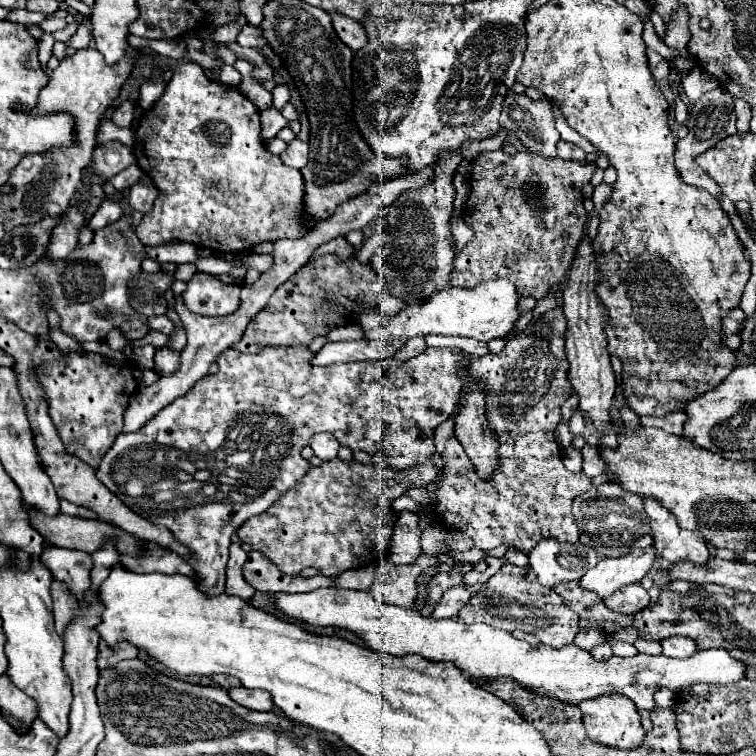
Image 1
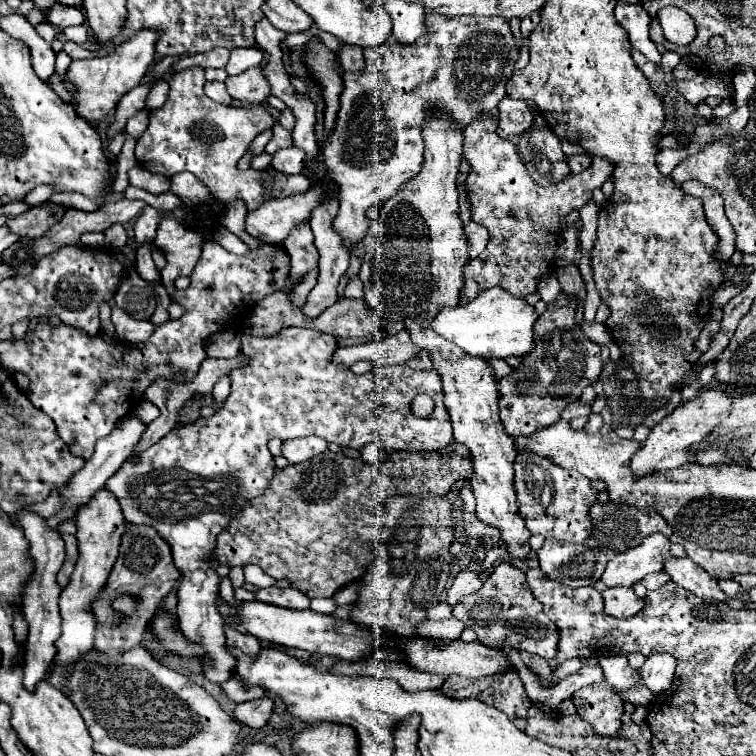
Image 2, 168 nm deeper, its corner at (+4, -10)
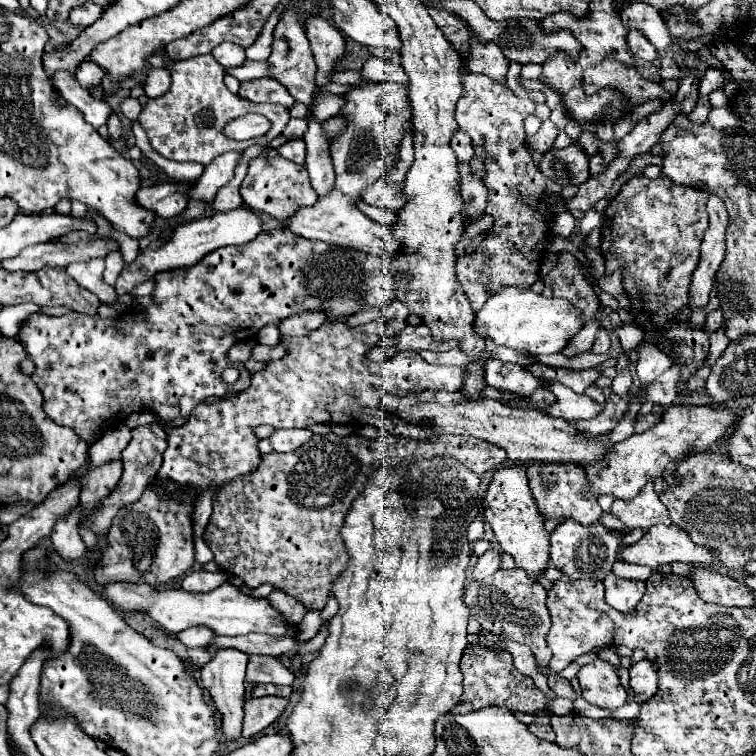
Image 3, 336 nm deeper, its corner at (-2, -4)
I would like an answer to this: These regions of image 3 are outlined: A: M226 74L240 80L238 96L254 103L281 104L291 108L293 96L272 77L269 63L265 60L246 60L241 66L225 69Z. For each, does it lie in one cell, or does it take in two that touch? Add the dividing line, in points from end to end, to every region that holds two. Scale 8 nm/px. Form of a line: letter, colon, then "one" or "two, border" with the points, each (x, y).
A: two, border (271, 77), (253, 78), (240, 82)

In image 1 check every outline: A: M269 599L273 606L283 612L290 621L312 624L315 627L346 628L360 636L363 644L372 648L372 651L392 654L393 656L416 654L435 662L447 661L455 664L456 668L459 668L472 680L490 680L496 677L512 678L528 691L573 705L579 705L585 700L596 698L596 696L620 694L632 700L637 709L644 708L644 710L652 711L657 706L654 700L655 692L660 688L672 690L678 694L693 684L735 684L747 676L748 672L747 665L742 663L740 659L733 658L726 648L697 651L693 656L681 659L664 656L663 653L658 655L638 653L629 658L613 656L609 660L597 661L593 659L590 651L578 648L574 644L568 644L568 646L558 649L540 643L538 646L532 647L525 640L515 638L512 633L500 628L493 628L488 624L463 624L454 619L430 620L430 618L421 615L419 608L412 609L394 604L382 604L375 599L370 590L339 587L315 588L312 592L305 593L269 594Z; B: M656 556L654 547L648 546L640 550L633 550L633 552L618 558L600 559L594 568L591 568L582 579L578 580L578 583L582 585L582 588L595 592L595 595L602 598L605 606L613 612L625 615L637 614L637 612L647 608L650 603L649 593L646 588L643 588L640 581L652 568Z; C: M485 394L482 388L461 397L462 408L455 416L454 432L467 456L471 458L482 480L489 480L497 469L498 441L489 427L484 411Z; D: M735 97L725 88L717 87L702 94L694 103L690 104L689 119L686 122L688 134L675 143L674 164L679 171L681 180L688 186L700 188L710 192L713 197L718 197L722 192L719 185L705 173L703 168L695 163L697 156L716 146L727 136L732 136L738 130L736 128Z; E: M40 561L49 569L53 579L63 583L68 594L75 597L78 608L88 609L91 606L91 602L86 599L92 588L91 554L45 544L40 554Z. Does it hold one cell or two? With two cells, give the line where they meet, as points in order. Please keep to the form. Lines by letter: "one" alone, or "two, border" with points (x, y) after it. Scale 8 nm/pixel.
A: one
B: two, border (639, 583), (628, 583), (603, 599)
C: one
D: one
E: one

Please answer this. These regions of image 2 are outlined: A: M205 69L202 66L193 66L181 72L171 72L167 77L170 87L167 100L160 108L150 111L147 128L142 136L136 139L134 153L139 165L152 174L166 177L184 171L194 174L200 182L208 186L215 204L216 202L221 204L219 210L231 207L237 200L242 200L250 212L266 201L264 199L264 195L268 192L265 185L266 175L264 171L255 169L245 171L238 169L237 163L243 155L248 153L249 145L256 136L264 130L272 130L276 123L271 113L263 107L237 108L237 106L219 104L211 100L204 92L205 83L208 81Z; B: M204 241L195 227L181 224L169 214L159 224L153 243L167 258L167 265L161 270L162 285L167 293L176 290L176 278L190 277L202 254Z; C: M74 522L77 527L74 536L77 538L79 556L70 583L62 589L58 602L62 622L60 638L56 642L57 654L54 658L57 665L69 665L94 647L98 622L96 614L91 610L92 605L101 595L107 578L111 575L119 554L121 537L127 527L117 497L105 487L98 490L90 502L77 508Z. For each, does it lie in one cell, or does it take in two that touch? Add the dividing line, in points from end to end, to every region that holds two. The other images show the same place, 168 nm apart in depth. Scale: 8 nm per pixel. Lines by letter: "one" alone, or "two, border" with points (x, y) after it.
A: one
B: one
C: one

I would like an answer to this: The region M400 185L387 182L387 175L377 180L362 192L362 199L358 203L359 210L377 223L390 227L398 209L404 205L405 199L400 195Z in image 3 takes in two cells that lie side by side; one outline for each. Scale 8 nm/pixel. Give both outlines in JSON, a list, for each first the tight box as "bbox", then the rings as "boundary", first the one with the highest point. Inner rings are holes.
[{"bbox":[362,175,405,213],"boundary":[[[387,175],[377,180],[362,192],[362,200],[373,207],[381,207],[397,213],[398,209],[404,205],[405,199],[400,195],[400,185],[392,185],[387,182]]]},{"bbox":[358,200,396,227],"boundary":[[[364,200],[358,203],[359,210],[362,214],[366,214],[369,218],[373,218],[377,223],[384,224],[385,226],[390,227],[393,224],[394,217],[396,213],[381,207],[373,207],[373,205],[367,204]]]}]

